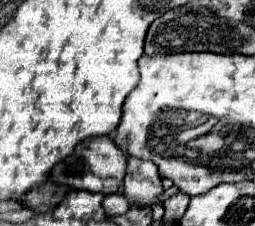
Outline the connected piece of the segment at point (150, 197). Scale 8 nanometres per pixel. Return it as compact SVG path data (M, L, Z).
M134 156L128 158L128 172L124 178L124 196L130 204L140 208L150 208L160 202L164 188L162 178L158 174L158 166L150 160L138 160Z

